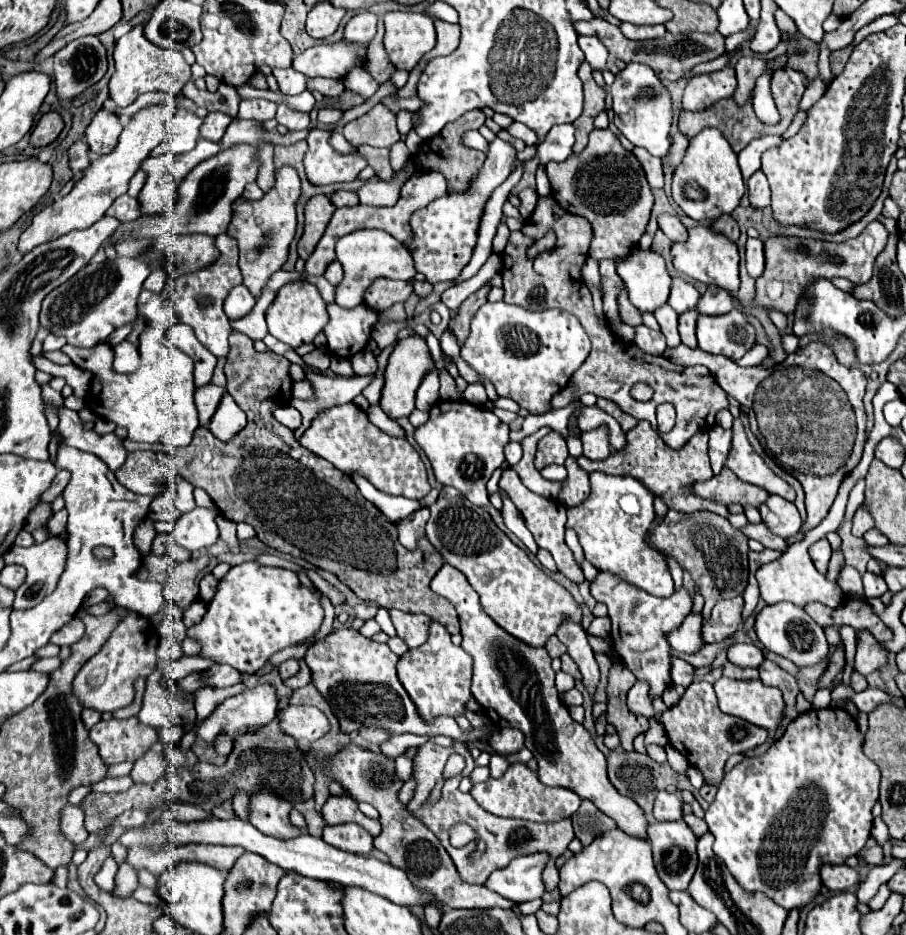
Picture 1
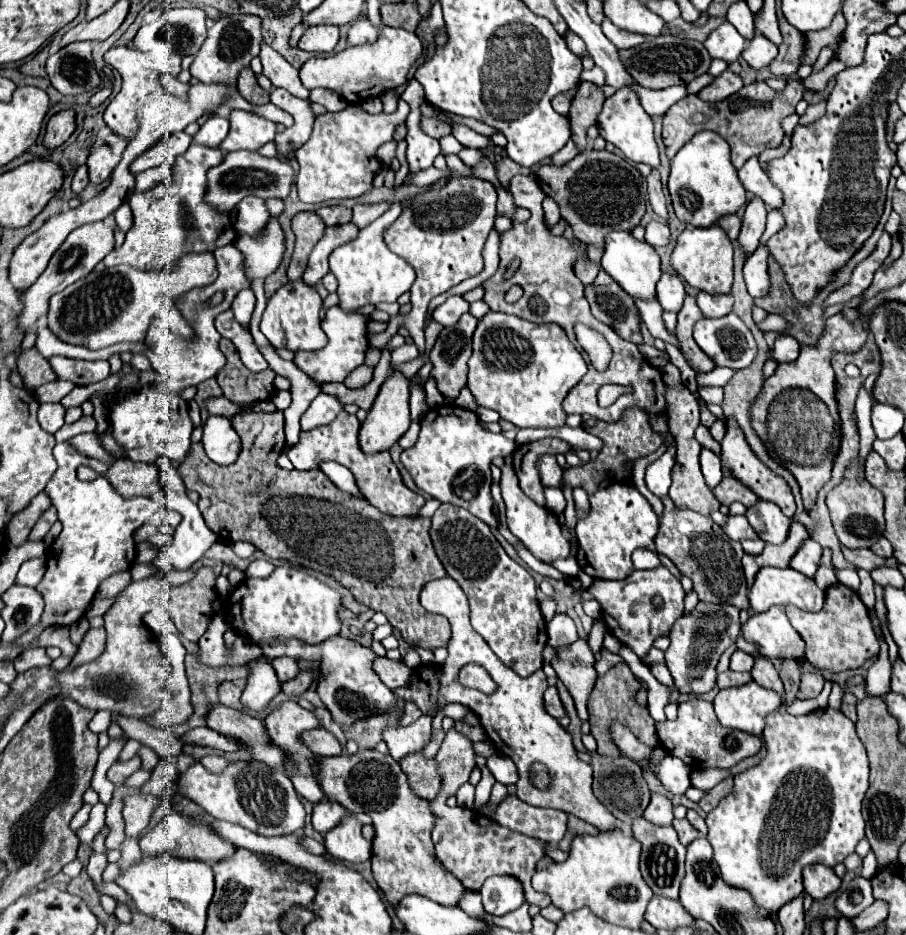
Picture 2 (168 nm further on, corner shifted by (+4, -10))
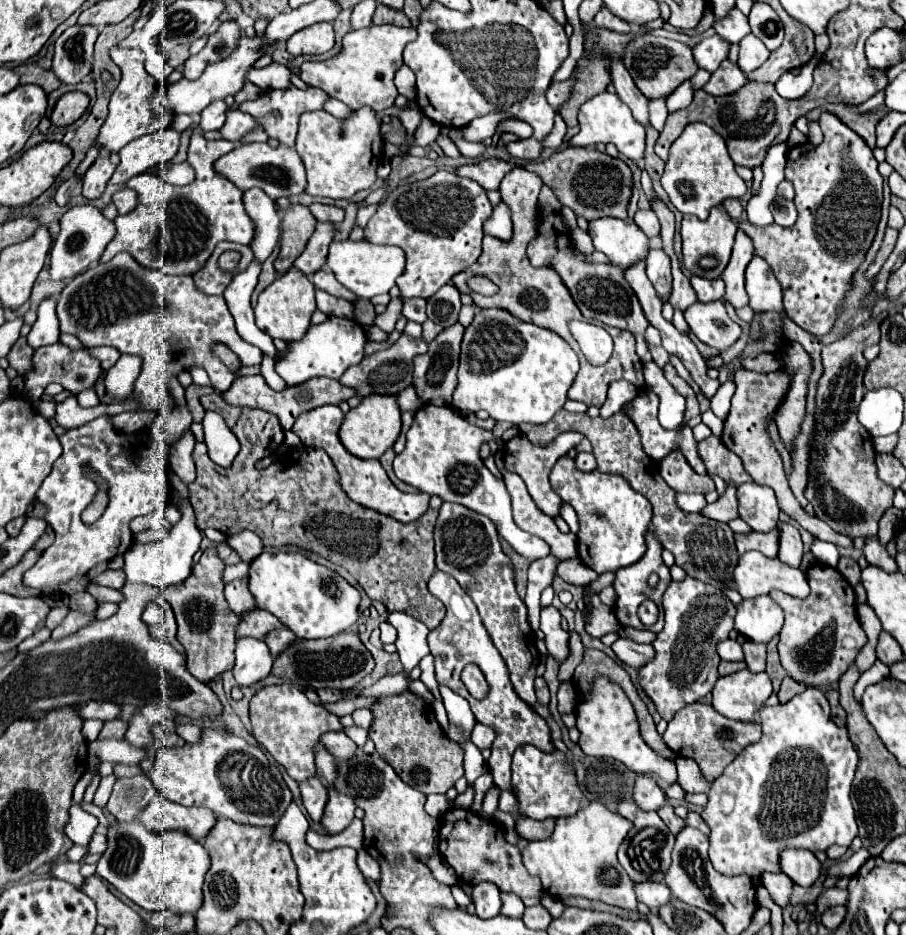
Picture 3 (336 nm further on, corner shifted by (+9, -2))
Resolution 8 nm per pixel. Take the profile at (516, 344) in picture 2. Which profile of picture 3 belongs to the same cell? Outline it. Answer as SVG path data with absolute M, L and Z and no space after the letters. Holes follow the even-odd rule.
M497 308L479 310L473 324L465 328L461 358L459 358L459 384L453 392L453 406L461 412L487 410L491 418L505 420L513 426L521 422L547 424L567 402L567 390L579 372L579 358L573 348L555 332L523 322L513 314Z

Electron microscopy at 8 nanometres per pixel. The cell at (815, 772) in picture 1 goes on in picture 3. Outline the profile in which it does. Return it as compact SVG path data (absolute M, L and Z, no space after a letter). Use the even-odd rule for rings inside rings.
M807 688L803 694L797 694L793 700L785 702L785 704L777 704L777 706L763 706L761 708L761 728L763 728L763 736L759 742L749 744L727 768L725 772L713 782L711 790L707 792L709 802L705 806L705 810L701 812L703 820L707 822L707 826L711 828L709 834L709 860L713 862L715 870L725 874L725 876L737 876L737 874L747 874L751 878L757 880L757 884L761 884L761 874L763 872L781 872L781 864L779 864L779 856L785 848L805 848L811 852L819 852L819 850L827 850L833 844L839 846L849 846L851 840L857 836L857 822L855 822L855 810L851 804L851 782L855 776L855 768L859 762L859 756L853 748L853 742L849 738L849 732L845 726L837 726L831 720L831 708L829 702L825 698L825 694L819 688Z

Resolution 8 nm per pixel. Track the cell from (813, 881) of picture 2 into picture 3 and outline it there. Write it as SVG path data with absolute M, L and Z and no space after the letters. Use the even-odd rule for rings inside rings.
M787 850L781 856L783 872L799 886L809 888L821 876L821 862L813 852L807 850Z

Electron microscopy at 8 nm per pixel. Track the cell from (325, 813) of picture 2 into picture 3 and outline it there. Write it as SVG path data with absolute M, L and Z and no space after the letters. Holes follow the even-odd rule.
M311 778L301 786L301 796L303 796L303 806L307 810L307 814L311 816L313 822L319 822L321 816L323 816L323 810L325 810L325 804L329 800L329 794L327 794L327 788L319 782L319 778Z

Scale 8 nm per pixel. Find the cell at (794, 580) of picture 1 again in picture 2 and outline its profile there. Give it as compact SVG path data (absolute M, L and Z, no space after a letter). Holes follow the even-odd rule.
M764 566L756 574L748 596L754 612L764 612L770 606L784 604L818 612L824 604L824 592L814 584L814 580L792 568Z

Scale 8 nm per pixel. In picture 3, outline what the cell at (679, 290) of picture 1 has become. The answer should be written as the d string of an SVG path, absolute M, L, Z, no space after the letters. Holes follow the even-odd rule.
M651 250L647 260L647 276L653 284L653 288L657 290L661 300L669 300L671 296L671 260L663 250Z

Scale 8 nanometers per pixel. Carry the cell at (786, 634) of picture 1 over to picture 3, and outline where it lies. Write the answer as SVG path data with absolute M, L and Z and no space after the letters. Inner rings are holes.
M771 596L743 600L737 606L735 630L753 642L769 644L783 628L783 610Z

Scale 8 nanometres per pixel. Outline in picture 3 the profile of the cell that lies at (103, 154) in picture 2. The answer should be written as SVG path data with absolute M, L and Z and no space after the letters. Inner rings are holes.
M107 154L97 156L97 160L93 162L93 166L87 170L87 174L83 178L83 196L99 198L105 190L105 184L109 182L113 170L115 170L115 164L111 162L111 158Z

